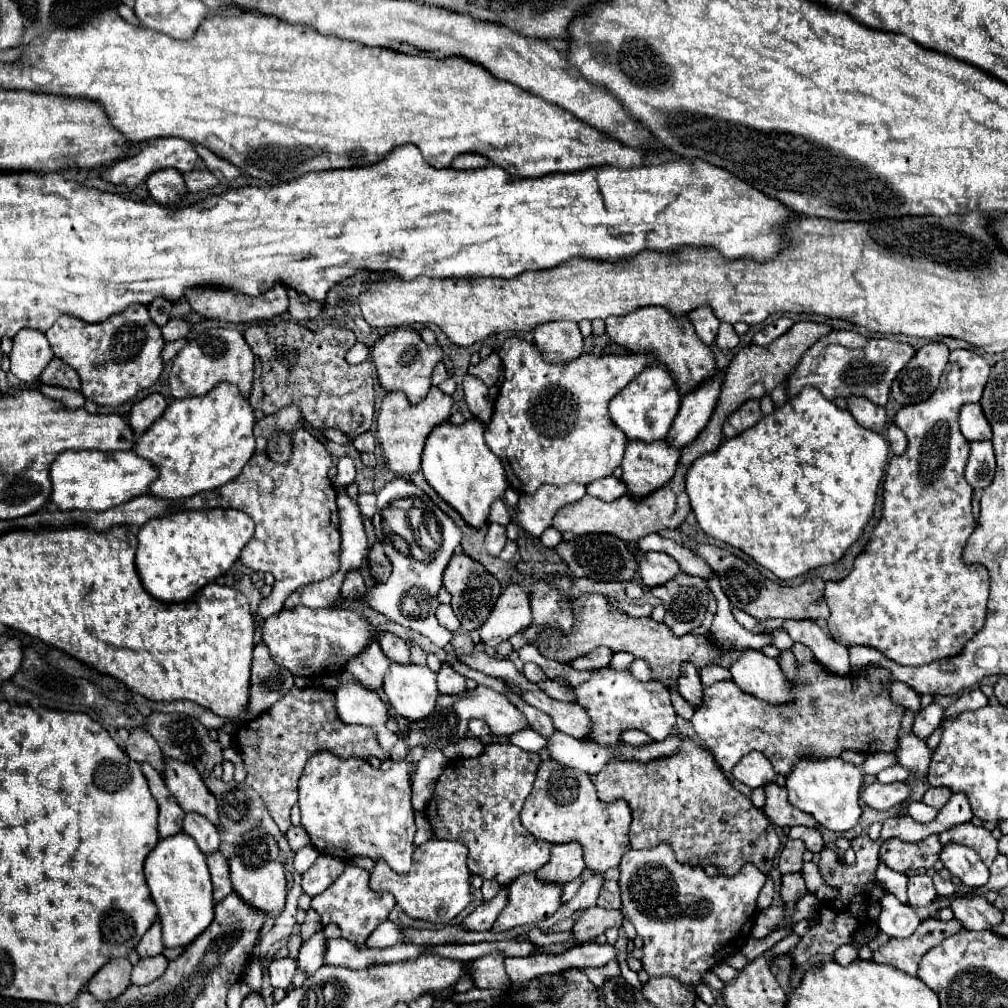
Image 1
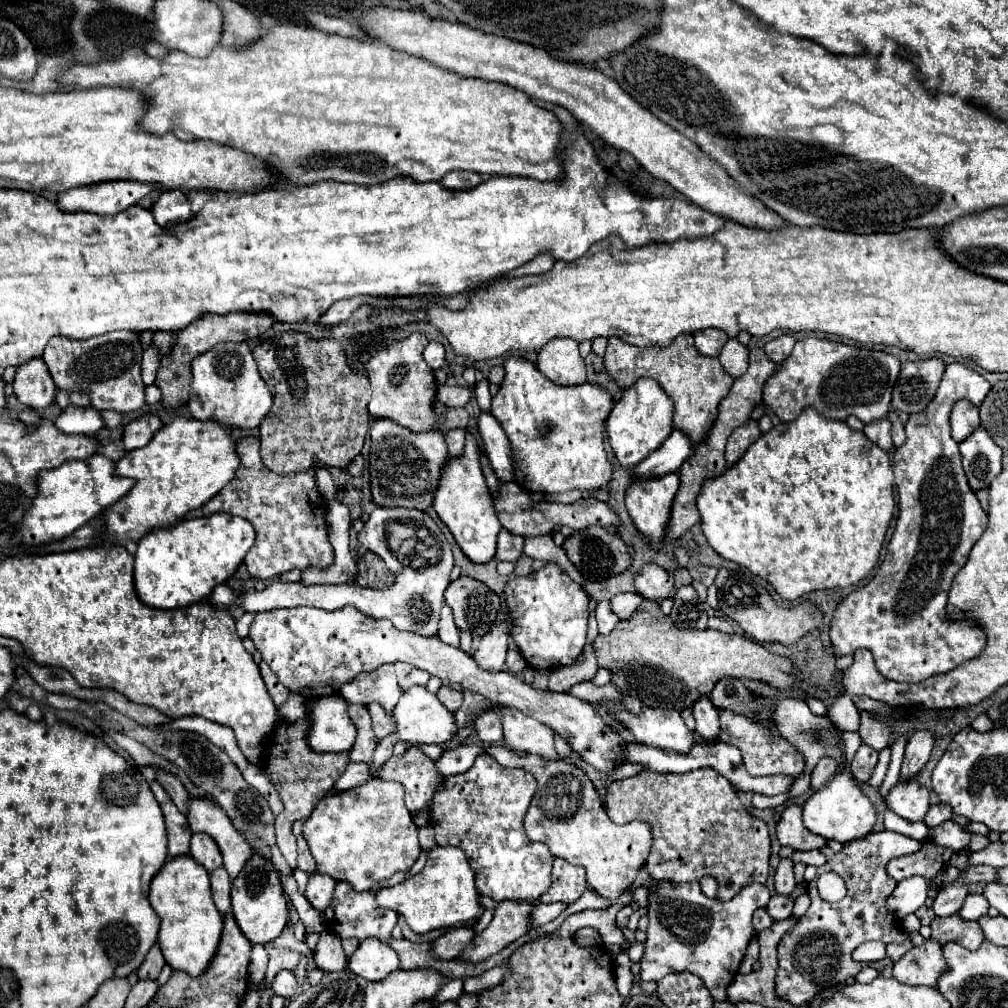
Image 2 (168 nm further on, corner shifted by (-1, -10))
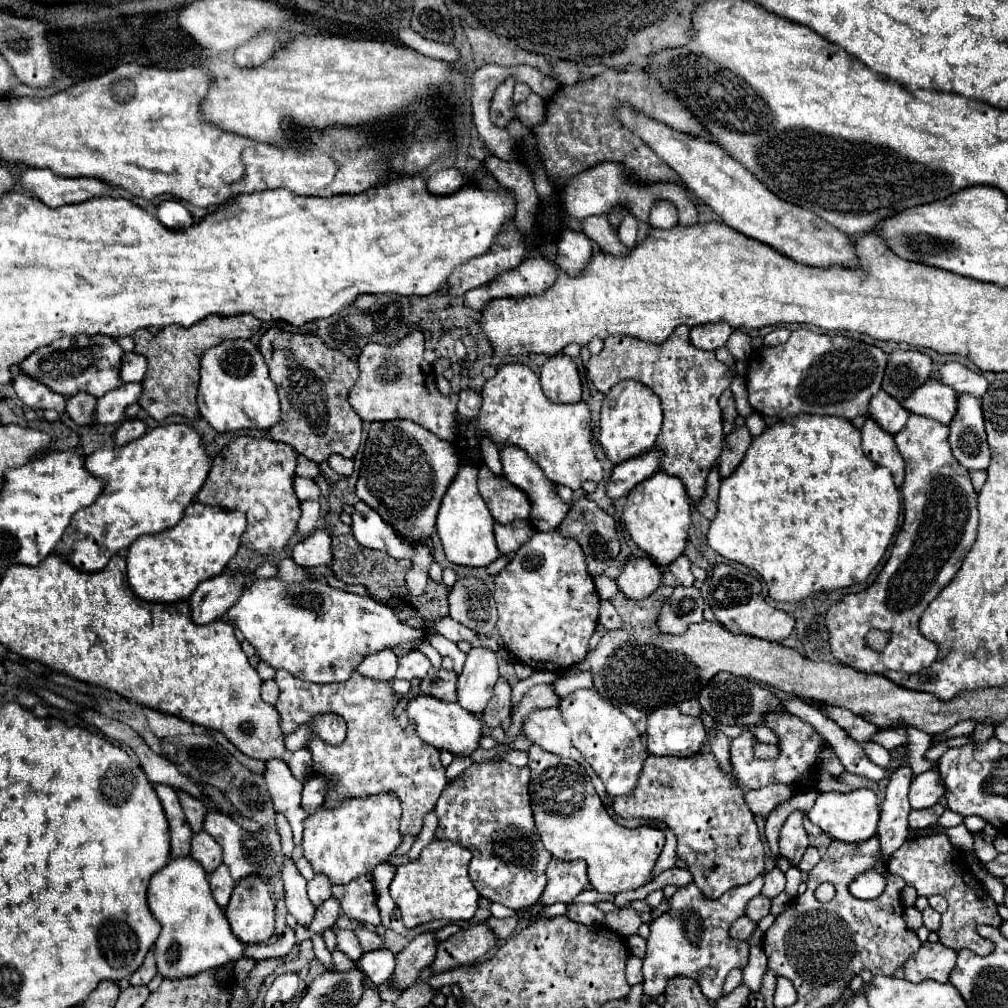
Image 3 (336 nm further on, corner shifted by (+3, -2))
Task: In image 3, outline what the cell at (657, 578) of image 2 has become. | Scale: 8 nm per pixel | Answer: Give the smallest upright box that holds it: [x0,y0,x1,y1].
[616,557,662,599]

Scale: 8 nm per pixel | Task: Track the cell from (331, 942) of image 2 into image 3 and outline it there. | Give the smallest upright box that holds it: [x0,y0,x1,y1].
[336,929,362,961]

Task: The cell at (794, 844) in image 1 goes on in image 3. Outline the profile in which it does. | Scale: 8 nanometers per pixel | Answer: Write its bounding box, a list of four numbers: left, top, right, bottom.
[762,867,786,899]

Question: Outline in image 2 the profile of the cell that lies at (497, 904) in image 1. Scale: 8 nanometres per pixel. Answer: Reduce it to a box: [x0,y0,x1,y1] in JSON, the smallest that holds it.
[432,927,474,959]

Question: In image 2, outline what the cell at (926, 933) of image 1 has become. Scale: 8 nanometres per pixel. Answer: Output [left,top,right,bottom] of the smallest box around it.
[894,939,948,987]

